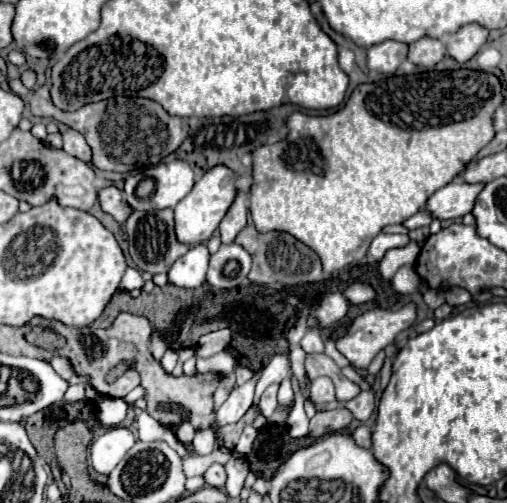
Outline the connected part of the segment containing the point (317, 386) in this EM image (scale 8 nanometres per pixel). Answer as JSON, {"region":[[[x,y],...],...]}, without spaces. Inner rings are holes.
{"region":[[[330,377],[312,379],[310,397],[314,403],[332,403],[334,401],[334,383]]]}

